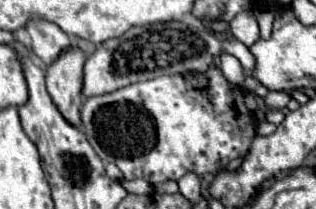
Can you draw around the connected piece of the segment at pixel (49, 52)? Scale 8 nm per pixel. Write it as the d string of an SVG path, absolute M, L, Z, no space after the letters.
M30 19L26 23L26 31L32 37L32 51L46 63L50 65L66 47L72 45L70 37L56 27L54 23L48 23L44 19Z

